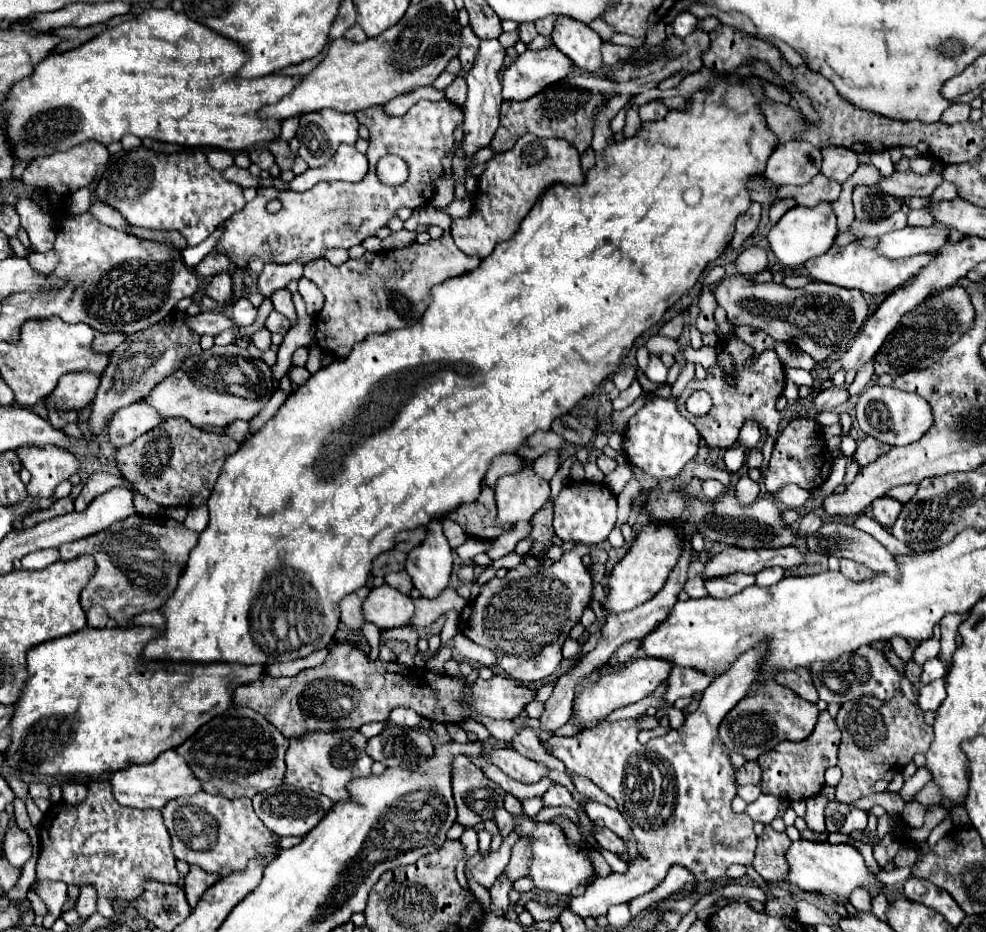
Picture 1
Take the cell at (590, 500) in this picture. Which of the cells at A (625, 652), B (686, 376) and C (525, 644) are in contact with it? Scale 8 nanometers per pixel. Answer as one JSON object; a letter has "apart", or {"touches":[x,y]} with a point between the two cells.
{"A":"apart","B":"apart","C":{"touches":[585,544]}}

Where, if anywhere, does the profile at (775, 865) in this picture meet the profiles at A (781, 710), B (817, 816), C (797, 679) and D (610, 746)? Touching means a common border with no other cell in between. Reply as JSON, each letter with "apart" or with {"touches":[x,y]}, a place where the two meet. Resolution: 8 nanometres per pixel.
{"A":"apart","B":"apart","C":"apart","D":{"touches":[753,859]}}

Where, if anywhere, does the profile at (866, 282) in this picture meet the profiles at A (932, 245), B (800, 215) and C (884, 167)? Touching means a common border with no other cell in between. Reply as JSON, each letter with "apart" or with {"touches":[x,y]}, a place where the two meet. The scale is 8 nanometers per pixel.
{"A":{"touches":[901,257]},"B":{"touches":[819,255]},"C":"apart"}

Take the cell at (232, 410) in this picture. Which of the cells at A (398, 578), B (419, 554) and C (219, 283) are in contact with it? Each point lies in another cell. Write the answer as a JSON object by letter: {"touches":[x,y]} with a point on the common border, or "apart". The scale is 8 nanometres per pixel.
{"A":"apart","B":"apart","C":"apart"}

